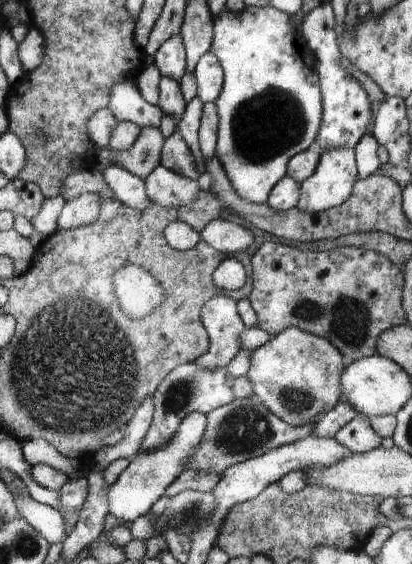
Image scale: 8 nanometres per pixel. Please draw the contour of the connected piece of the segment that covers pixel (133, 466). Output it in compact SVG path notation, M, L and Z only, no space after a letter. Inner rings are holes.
M191 412L180 423L177 436L163 448L151 450L151 452L139 452L131 459L129 466L121 472L117 480L109 487L109 512L117 516L123 522L134 523L137 519L147 515L155 503L166 494L171 486L183 472L187 470L189 456L197 450L197 446L204 439L205 427L207 426L206 414Z

